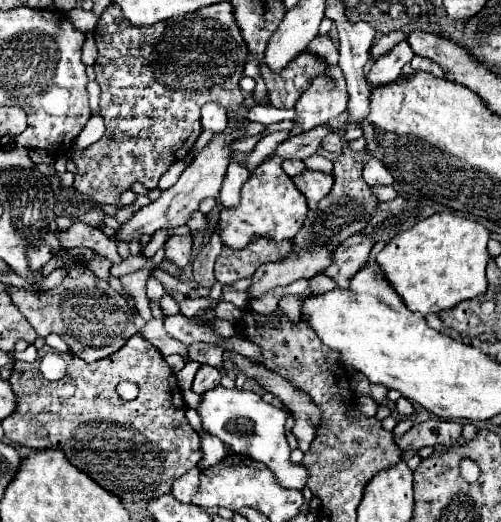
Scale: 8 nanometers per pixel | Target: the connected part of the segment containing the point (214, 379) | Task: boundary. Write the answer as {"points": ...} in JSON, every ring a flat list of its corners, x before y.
{"points":[[202,365,202,367,198,369,198,373,196,373,196,377,194,377,192,391,198,393,198,395,202,395,202,393,206,393,208,389,218,387,218,385,220,385,220,377,222,377,222,375,220,375,218,369,214,369,214,367,210,367,210,365]]}

